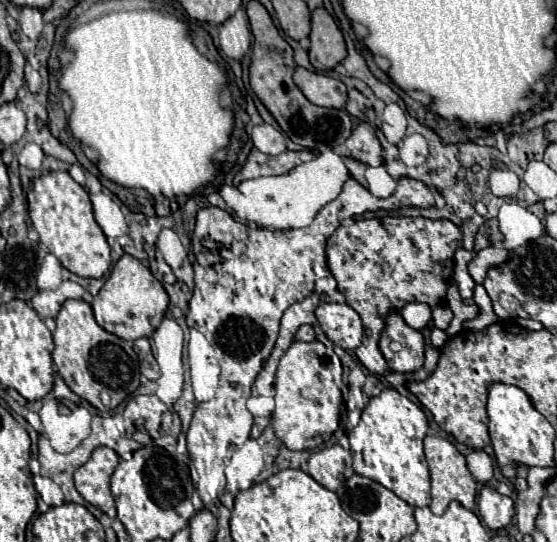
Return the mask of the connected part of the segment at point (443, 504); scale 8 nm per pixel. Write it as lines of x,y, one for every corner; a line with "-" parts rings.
427,435
423,439
423,445
425,445
425,457
427,457
429,473
431,473
431,505
429,505
429,509
435,515
443,515
449,501
459,501
465,509
473,509
475,497
477,497
477,483
467,469
465,457
455,449
453,443
449,443
447,439
441,439
441,437

